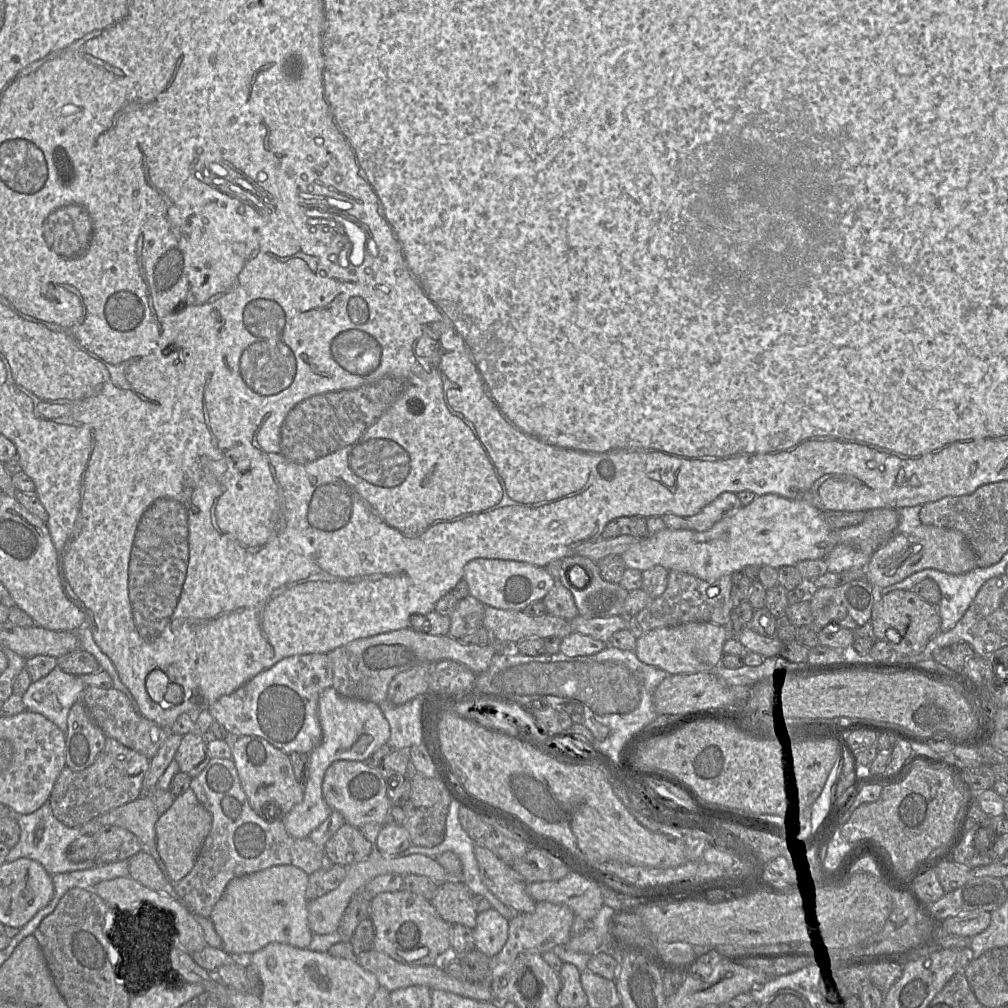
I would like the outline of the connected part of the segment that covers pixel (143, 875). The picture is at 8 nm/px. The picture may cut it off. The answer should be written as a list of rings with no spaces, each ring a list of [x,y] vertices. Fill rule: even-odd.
[[[142,850],[127,861],[129,877],[165,896],[175,896],[173,883],[166,877],[150,854]]]

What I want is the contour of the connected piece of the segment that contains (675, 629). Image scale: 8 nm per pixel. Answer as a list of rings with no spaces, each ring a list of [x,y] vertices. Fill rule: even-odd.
[[[688,622],[650,630],[637,639],[635,653],[641,662],[662,669],[670,675],[696,674],[713,671],[720,664],[727,639],[727,632],[722,625]]]

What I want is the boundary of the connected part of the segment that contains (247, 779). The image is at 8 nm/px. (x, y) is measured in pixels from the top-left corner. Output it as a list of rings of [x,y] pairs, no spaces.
[[[241,736],[229,744],[242,789],[258,816],[282,820],[293,806],[302,802],[304,786],[296,780],[288,754],[256,736]]]

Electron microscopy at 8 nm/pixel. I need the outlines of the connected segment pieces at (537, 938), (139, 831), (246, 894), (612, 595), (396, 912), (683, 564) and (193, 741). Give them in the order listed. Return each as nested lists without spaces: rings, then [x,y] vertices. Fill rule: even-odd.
[[[541,901],[536,903],[532,913],[515,913],[509,921],[508,939],[502,950],[490,957],[489,971],[481,982],[491,986],[494,979],[500,978],[510,971],[515,959],[522,952],[545,953],[552,951],[557,945],[566,945],[571,939],[571,927],[575,914],[570,907],[564,904],[554,904]]]
[[[142,794],[133,802],[99,815],[96,820],[102,826],[117,826],[129,830],[144,847],[154,846],[159,816],[152,800]]]
[[[277,865],[258,872],[233,878],[226,886],[220,900],[215,904],[209,919],[222,941],[222,949],[236,957],[247,958],[267,944],[278,942],[297,948],[308,948],[313,932],[308,921],[308,903],[306,890],[308,874],[292,865]]]
[[[568,556],[561,559],[558,582],[568,588],[578,609],[578,616],[584,618],[601,618],[622,615],[624,603],[629,591],[619,583],[612,583],[600,574],[597,562],[584,556]],[[578,565],[588,574],[585,586],[574,587],[567,578],[568,569]]]
[[[408,890],[374,896],[369,917],[375,928],[374,949],[399,963],[434,965],[436,958],[451,946],[451,924],[442,919],[429,900]]]
[[[764,494],[725,516],[707,531],[666,527],[639,539],[621,557],[627,568],[644,571],[660,565],[668,571],[678,570],[715,582],[749,565],[778,569],[796,566],[803,560],[825,558],[835,545],[835,531],[827,524],[822,511],[807,502]]]
[[[185,734],[175,753],[174,759],[181,772],[194,778],[211,760],[207,740],[201,734]]]

